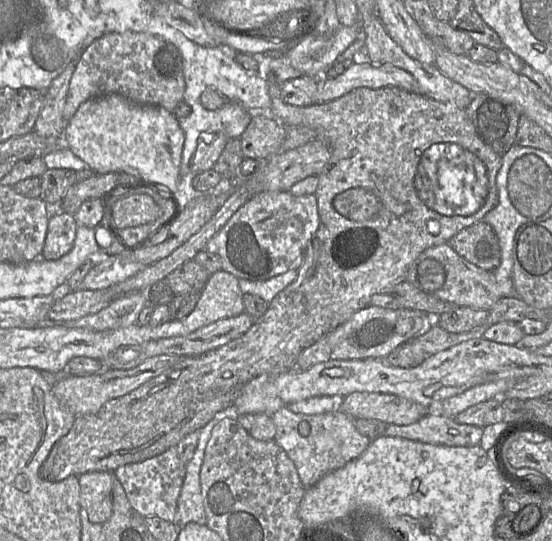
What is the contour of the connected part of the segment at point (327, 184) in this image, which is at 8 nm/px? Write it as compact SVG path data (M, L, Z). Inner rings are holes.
M257 53L257 54L251 54L251 56L259 64L257 74L261 78L263 78L267 83L268 93L269 93L270 100L271 100L271 111L273 113L274 117L285 127L304 126L304 127L310 128L316 135L315 139L322 139L322 140L326 141L328 143L330 149L331 149L330 159L329 159L328 163L325 165L325 167L323 168L322 172L318 175L319 182L318 182L318 187L317 187L317 190L316 190L316 193L315 193L315 196L317 198L317 208L318 208L318 213L319 213L319 227L318 227L318 230L316 231L315 235L313 236L312 240L309 243L309 246L308 246L308 248L305 252L304 259L303 259L303 262L302 262L300 268L297 270L297 278L295 279L295 281L293 283L288 285L285 289L283 289L281 292L279 292L274 297L274 299L269 303L268 308L267 308L266 312L264 313L264 315L262 317L260 317L258 320L254 321L254 323L252 324L250 329L246 333L244 333L242 336L240 336L236 339L233 339L230 342L226 343L225 345L223 345L219 348L216 348L214 350L211 350L211 351L209 351L209 352L207 352L207 353L205 353L201 356L179 357L179 359L177 360L177 362L174 366L172 366L171 368L165 370L160 375L158 375L158 376L150 379L149 381L145 382L144 384L142 384L141 386L139 386L135 390L131 391L130 393L128 393L124 396L109 400L97 412L91 413L91 414L86 414L86 415L76 416L75 420L74 420L74 423L73 423L72 427L70 428L69 432L54 444L54 446L52 447L52 449L50 451L50 454L49 454L48 458L46 459L46 461L44 462L44 464L41 468L41 477L43 479L45 479L46 481L59 482L59 481L62 481L62 480L64 480L67 477L72 476L72 475L80 476L82 474L89 473L89 472L95 472L95 471L113 472L120 466L130 464L130 463L137 463L137 462L144 461L146 459L149 459L149 458L152 458L152 457L155 457L157 455L162 454L163 452L165 452L167 449L169 449L171 447L177 446L177 444L186 435L188 435L192 432L199 432L199 430L204 425L206 425L210 420L212 420L217 413L228 413L228 411L231 411L232 404L233 404L234 400L236 399L236 397L238 395L238 392L249 381L251 381L252 379L254 379L256 377L259 377L261 375L276 376L276 375L279 375L279 374L282 374L284 372L287 372L287 371L291 370L293 367L296 366L297 358L302 353L302 351L304 349L308 348L309 346L314 344L316 341L318 341L320 338L322 338L323 336L325 336L326 334L328 334L329 332L334 330L336 327L338 327L339 325L346 322L354 313L356 313L357 311L367 307L369 305L370 300L371 300L373 295L387 293L393 287L395 287L398 284L404 282L406 280L406 277L407 277L407 274L408 274L408 271L409 271L411 265L420 256L420 254L423 251L425 251L426 249L428 249L430 247L433 247L433 246L438 246L438 245L441 245L441 244L444 244L444 243L448 243L457 233L459 233L463 229L473 225L474 223L483 220L484 217L489 213L488 211L486 211L486 201L487 201L488 193L489 193L489 182L490 182L490 188L495 187L495 189L497 189L496 178L497 178L497 174L498 174L498 172L499 172L499 170L502 166L503 156L501 156L500 154L495 152L479 136L479 134L477 133L472 121L470 120L470 118L468 117L468 115L466 113L465 108L460 108L460 107L456 106L453 103L438 101L438 100L430 98L430 97L428 97L424 94L409 92L409 91L406 91L406 90L398 88L398 87L382 87L382 88L379 88L379 89L357 88L357 89L354 89L354 90L350 91L349 93L343 95L342 97L340 97L338 99L335 99L335 100L332 100L332 101L328 101L328 102L325 102L325 103L315 103L313 105L306 106L306 107L295 107L295 106L287 105L283 102L283 100L281 98L282 82L280 82L272 72L269 72L268 64L270 63L270 61L272 59L275 59L274 57L271 56L271 53Z

